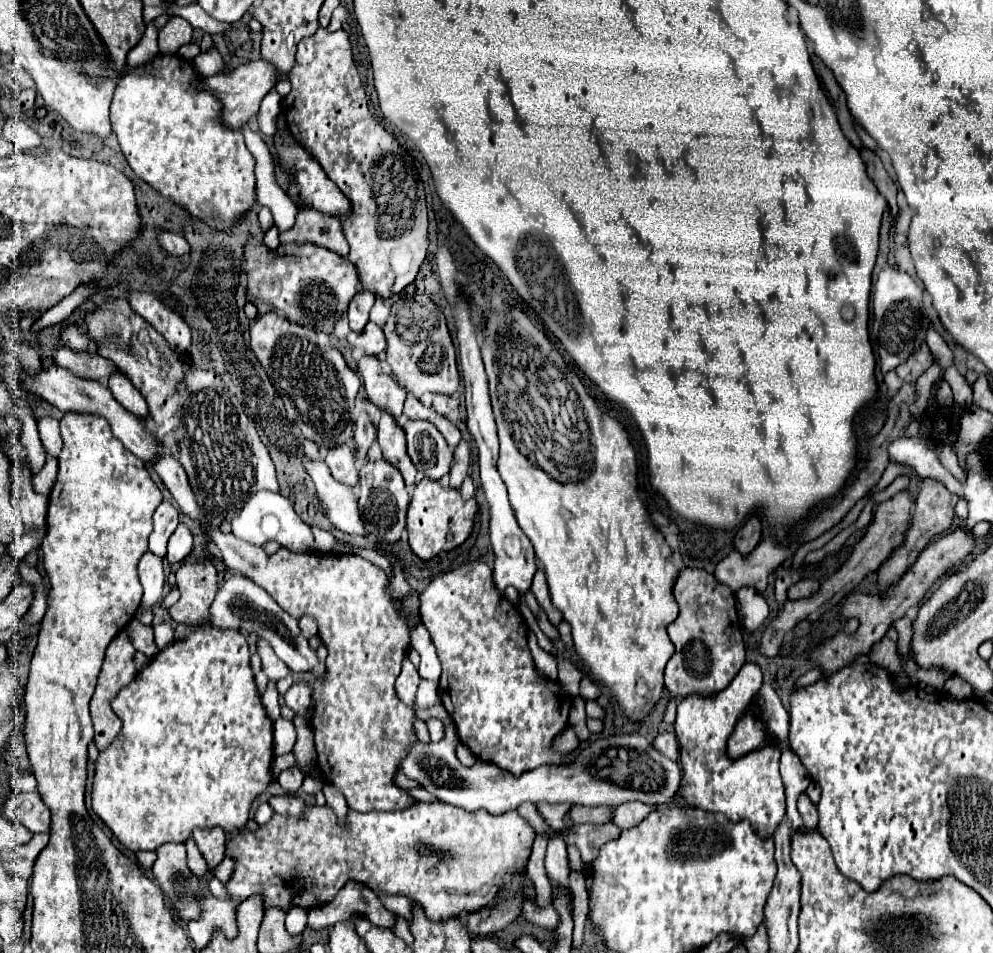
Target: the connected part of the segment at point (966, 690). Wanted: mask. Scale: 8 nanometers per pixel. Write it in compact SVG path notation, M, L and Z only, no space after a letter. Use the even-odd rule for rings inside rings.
M953 676L953 678L949 678L945 682L943 692L947 696L955 698L955 700L969 700L969 698L973 698L973 688L963 678L957 678L957 676Z

